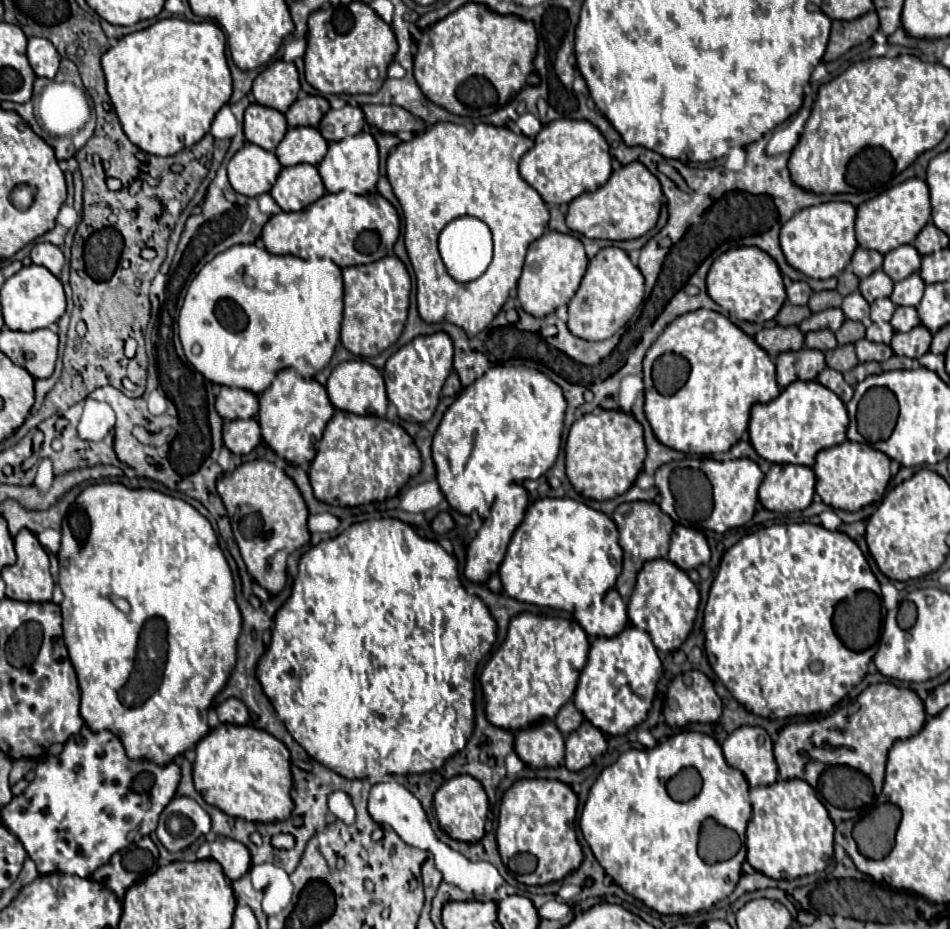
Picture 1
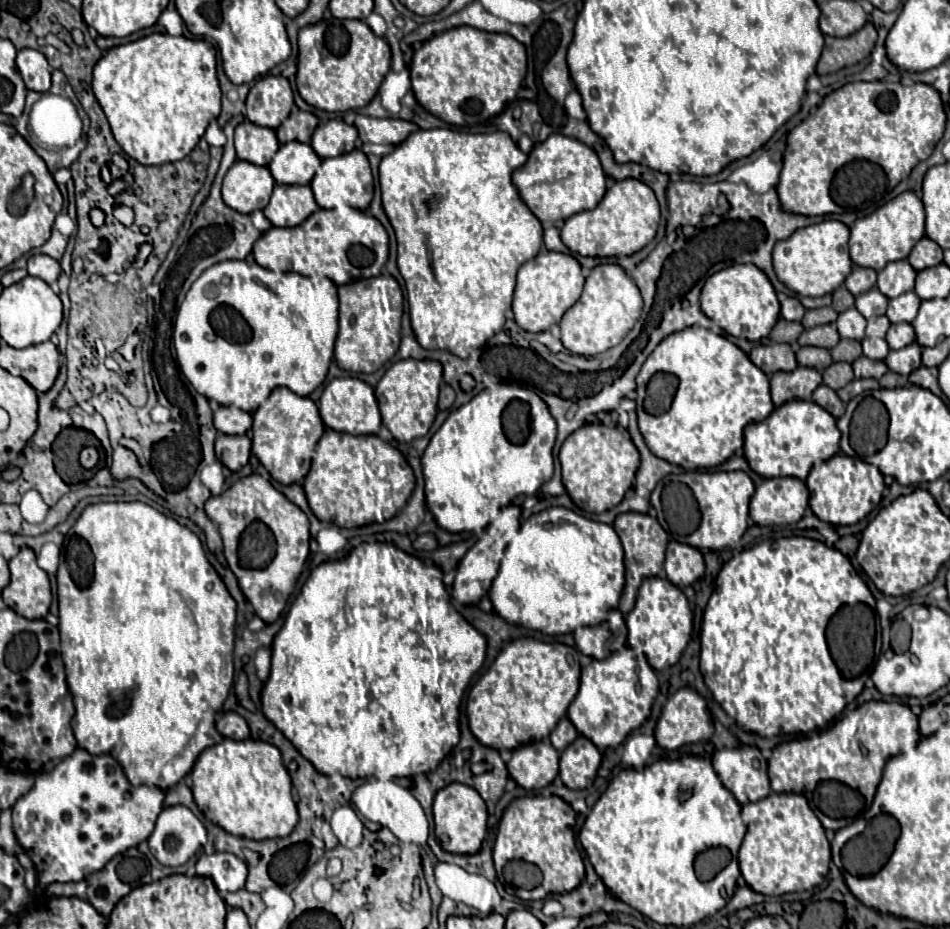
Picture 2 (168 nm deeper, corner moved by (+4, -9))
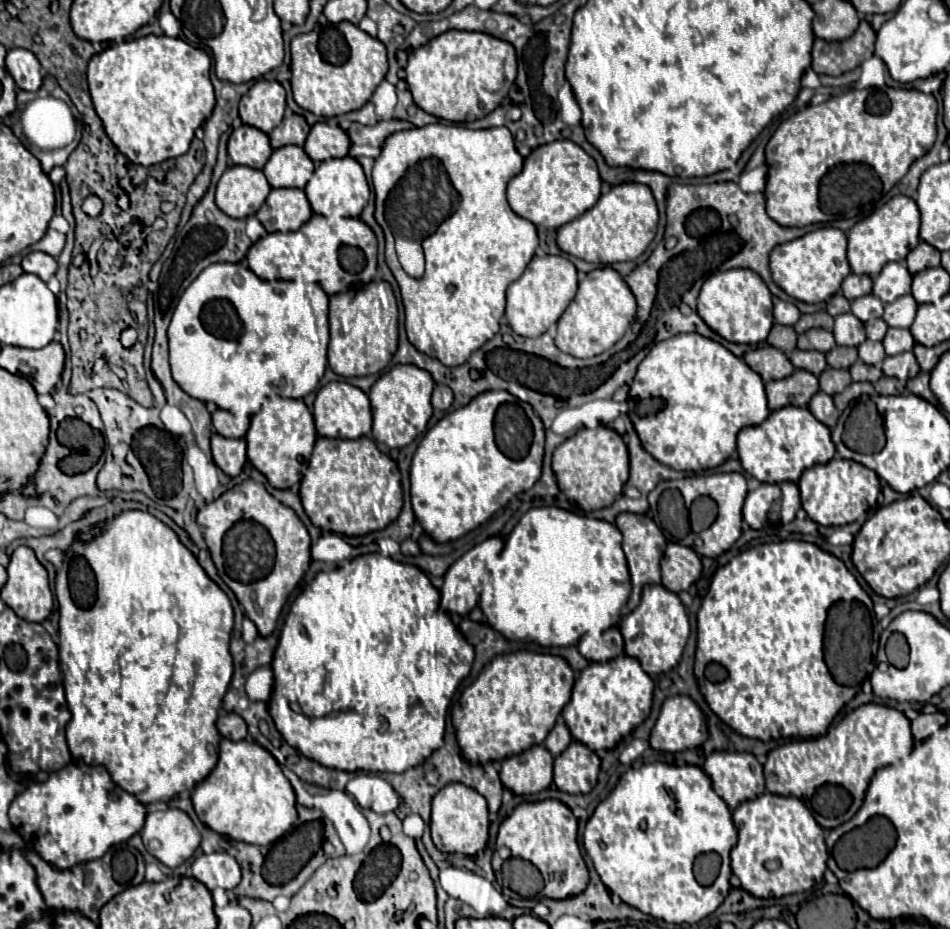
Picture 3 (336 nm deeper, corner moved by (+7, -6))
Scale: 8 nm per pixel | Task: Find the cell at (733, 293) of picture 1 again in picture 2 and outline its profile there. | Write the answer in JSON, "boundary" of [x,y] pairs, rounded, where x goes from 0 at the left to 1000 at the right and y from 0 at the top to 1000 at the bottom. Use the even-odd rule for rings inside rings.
{"boundary":[[[769,285],[748,296],[738,311],[738,333],[748,346],[755,346],[763,358],[772,363],[784,363],[786,367],[809,363],[820,343],[820,324],[816,311],[807,296],[795,285]]]}

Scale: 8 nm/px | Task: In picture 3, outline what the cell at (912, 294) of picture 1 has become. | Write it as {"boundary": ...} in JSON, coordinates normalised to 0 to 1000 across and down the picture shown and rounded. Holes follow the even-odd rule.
{"boundary":[[[952,316],[947,321],[943,321],[941,325],[933,327],[931,332],[931,344],[935,351],[943,351],[943,353],[958,353],[958,349],[962,347],[966,334],[966,325],[962,323],[960,316]]]}

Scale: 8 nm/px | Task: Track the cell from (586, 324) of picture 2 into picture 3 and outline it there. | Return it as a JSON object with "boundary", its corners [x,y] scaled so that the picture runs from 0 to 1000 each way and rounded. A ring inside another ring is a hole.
{"boundary":[[[636,286],[623,291],[611,304],[606,321],[598,327],[598,332],[587,344],[587,362],[583,368],[596,381],[602,381],[606,385],[623,385],[644,375],[659,360],[667,342],[669,342],[669,321],[665,312],[646,288]]]}

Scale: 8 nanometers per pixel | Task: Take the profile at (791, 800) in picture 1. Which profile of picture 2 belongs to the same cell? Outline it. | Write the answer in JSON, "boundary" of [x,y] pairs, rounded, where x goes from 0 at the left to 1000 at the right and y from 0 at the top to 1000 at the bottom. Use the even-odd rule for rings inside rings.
{"boundary":[[[812,854],[801,862],[782,867],[780,877],[786,884],[786,897],[778,914],[778,935],[793,959],[818,966],[866,950],[873,940],[875,911],[845,856]]]}

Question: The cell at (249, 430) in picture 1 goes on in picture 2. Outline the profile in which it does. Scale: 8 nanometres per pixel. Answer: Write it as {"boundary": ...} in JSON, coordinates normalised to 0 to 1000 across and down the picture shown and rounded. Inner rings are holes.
{"boundary":[[[231,466],[226,475],[228,494],[243,507],[252,507],[260,501],[264,490],[264,473],[260,468],[237,468]]]}

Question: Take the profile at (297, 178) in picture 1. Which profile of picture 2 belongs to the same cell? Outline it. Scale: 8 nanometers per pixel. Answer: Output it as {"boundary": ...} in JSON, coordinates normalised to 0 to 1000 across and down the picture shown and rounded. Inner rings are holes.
{"boundary":[[[289,199],[277,229],[289,244],[313,244],[334,225],[325,199]]]}

